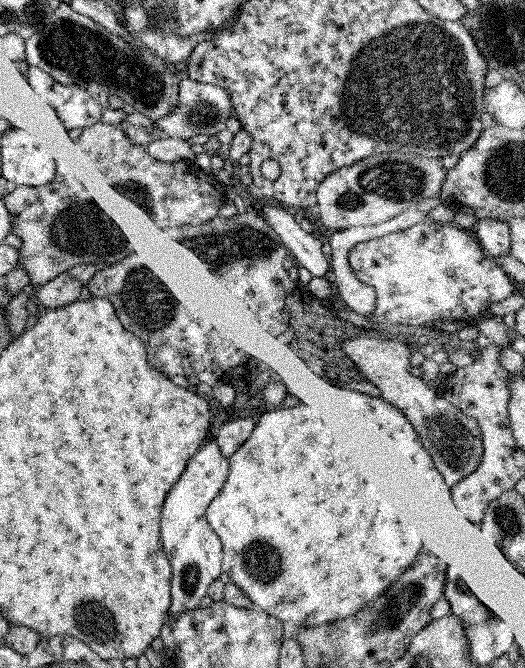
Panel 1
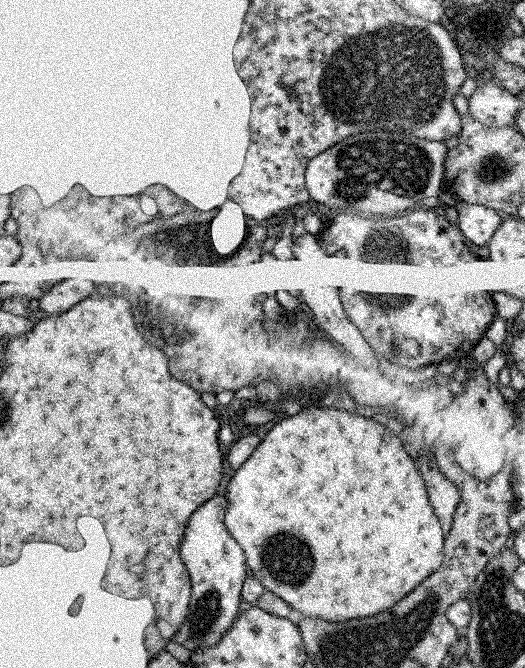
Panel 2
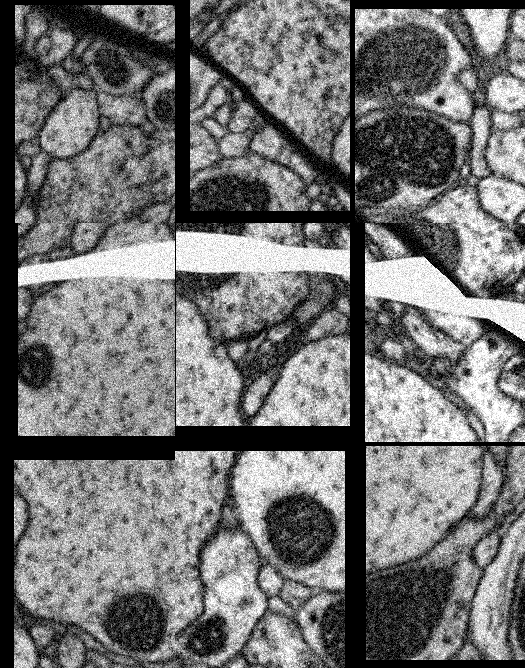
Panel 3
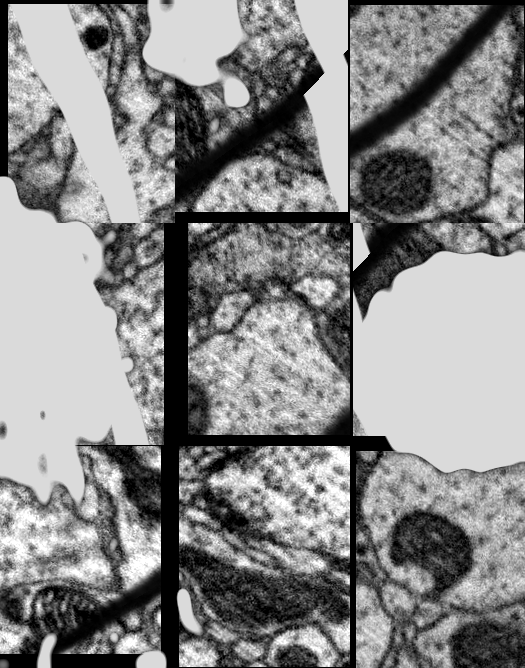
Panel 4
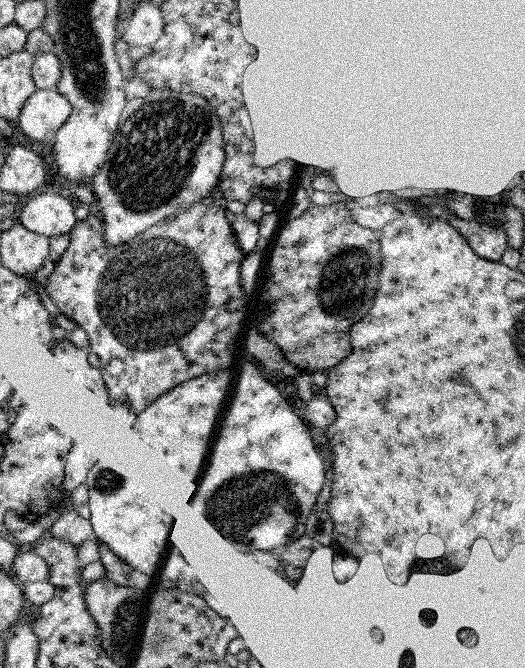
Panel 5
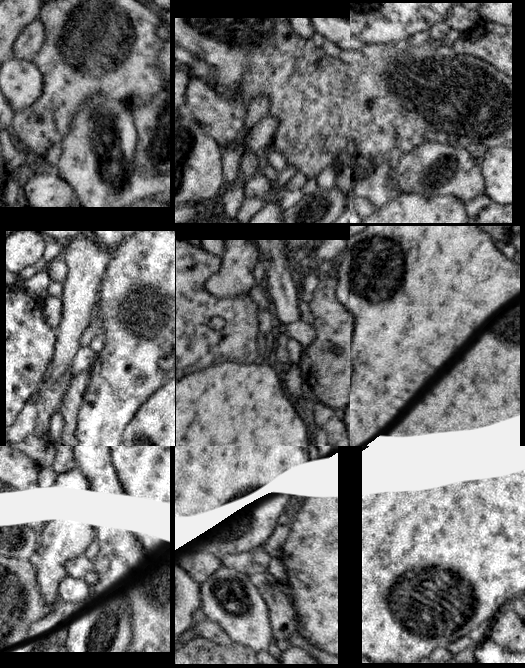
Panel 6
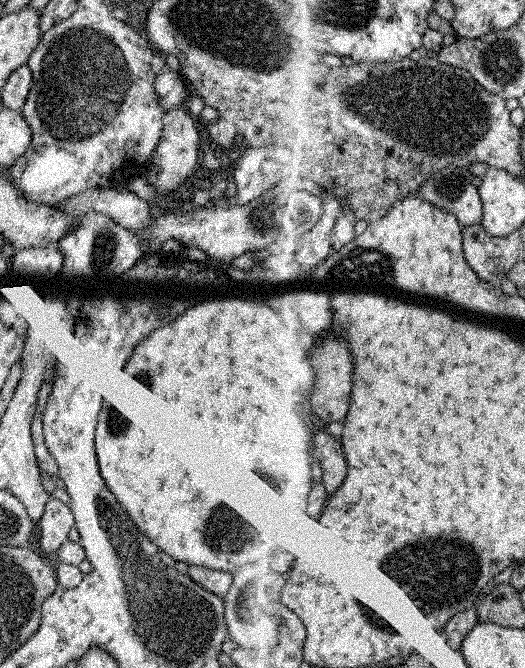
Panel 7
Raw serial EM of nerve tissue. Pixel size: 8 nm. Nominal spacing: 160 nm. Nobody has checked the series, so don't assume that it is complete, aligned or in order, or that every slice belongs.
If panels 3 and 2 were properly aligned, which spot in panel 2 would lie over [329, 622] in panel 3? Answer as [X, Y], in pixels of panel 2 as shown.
[313, 643]

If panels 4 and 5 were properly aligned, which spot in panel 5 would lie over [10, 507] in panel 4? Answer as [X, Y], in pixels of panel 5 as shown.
[209, 22]

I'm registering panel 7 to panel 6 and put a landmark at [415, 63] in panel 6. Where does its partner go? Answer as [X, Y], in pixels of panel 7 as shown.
[410, 86]

